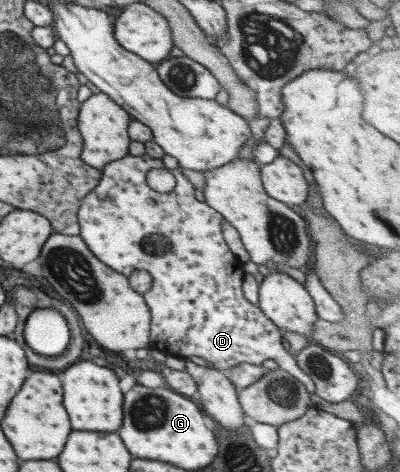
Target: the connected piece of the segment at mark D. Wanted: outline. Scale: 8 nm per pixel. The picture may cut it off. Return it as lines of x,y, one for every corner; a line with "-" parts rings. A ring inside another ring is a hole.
145,153
140,156
130,156
126,155
120,159
115,159
110,163
107,163
100,173
100,179
98,183
94,186
92,191
89,191
81,200
78,207
78,225
79,236
82,241
88,246
88,249
104,263
108,265
110,269
122,273
124,277
128,277
133,271
145,271
149,278
151,279
151,285
148,291
143,293
143,300
145,304
149,307
149,314
151,315
149,321
149,345
150,349
158,349
166,355
179,356
182,358
187,358
190,355
194,357
200,357
204,361
210,363
211,367
214,369
228,369
229,367
238,365
238,363
250,363
252,365
260,366
262,361
266,359
272,359
275,361
280,369
287,371
293,378
296,378
303,386
306,392
315,393
315,387
313,381
304,373
295,362
295,359
290,356
289,352
284,350
282,344
280,344
280,332
279,329
268,319
256,305
252,305
244,296
241,290
241,284
243,283
243,270
242,263
238,258
230,252
228,246
222,238
222,231
220,230
220,224
223,223
223,217
217,212
212,210
206,202
200,202
194,197
194,188
192,184
186,180
184,175
180,173
178,169
170,169
169,172
175,179
174,188
167,193
158,193
153,191
144,180
146,172
151,169
163,169
164,165
161,159
152,159

